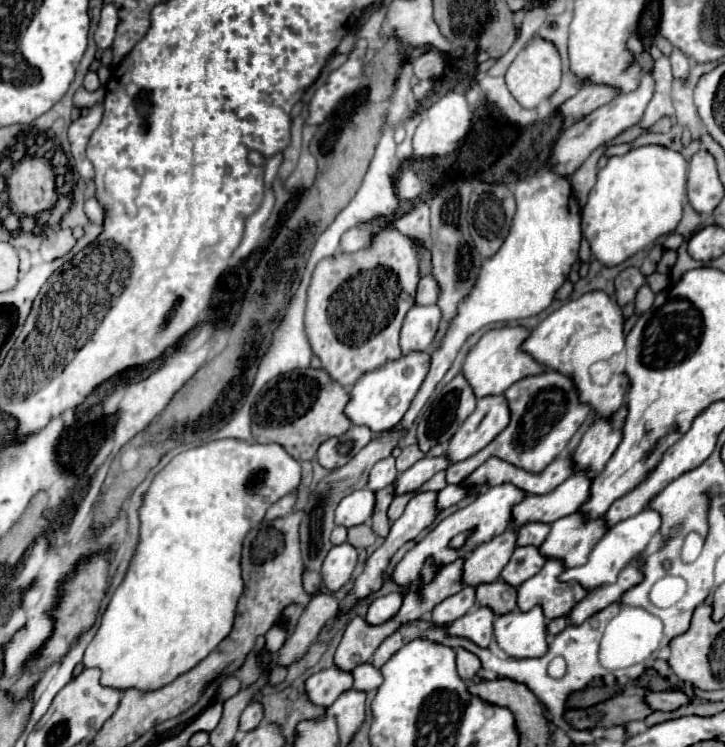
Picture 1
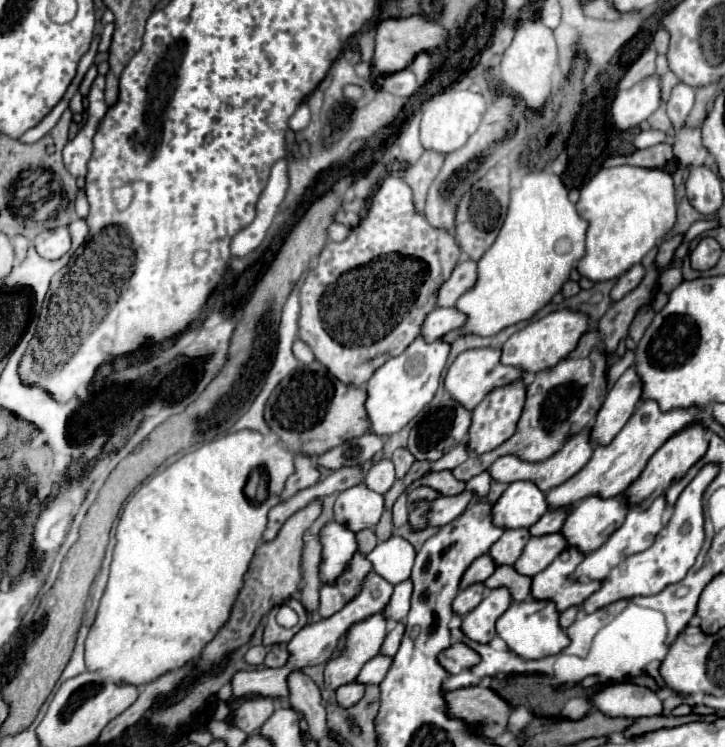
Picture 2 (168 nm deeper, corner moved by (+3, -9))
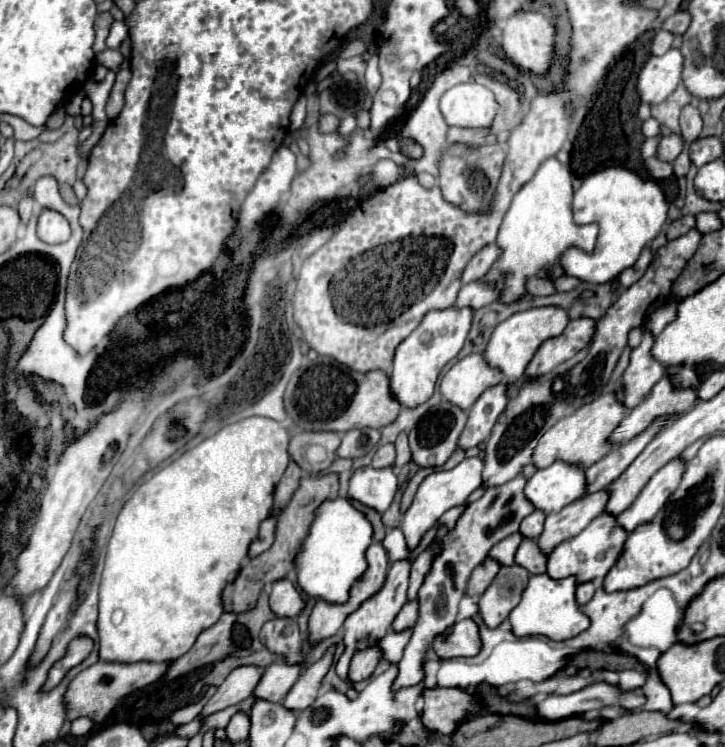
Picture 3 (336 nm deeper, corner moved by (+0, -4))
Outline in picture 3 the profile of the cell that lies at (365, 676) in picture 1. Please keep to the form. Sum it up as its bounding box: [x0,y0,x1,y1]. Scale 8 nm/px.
[381,629,413,663]

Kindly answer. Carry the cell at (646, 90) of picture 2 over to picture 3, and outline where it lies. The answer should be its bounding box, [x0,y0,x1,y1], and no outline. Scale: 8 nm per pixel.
[637,49,683,105]

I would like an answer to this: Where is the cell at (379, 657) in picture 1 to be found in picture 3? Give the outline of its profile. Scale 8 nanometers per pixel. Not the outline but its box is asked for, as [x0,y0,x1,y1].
[393,599,419,631]

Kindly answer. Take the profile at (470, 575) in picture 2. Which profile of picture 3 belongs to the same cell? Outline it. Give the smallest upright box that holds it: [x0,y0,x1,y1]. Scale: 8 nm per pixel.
[489,533,523,565]

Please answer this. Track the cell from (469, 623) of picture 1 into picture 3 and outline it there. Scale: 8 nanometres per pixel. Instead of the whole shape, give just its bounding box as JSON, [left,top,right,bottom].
[479,565,529,627]

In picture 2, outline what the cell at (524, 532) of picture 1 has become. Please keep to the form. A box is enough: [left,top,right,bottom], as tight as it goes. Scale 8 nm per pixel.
[528,508,570,536]

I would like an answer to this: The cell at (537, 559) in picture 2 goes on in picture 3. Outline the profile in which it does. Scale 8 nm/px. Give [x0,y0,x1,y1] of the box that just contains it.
[537,489,609,553]

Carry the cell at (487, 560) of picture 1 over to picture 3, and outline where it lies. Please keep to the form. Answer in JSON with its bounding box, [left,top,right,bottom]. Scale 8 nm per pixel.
[521,511,545,537]

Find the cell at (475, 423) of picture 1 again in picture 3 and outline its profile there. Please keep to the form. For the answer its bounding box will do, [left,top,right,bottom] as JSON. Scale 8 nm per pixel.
[525,317,597,377]

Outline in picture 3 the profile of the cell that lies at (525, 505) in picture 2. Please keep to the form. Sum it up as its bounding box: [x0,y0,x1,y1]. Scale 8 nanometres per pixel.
[525,461,587,513]

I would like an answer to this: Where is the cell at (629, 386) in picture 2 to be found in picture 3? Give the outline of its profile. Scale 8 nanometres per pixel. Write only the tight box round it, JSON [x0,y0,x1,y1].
[621,325,665,407]

